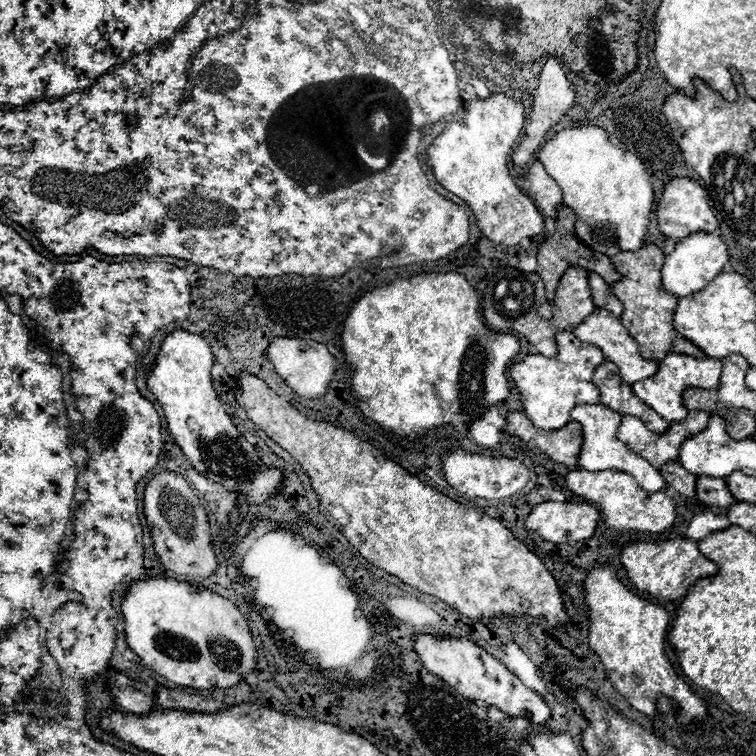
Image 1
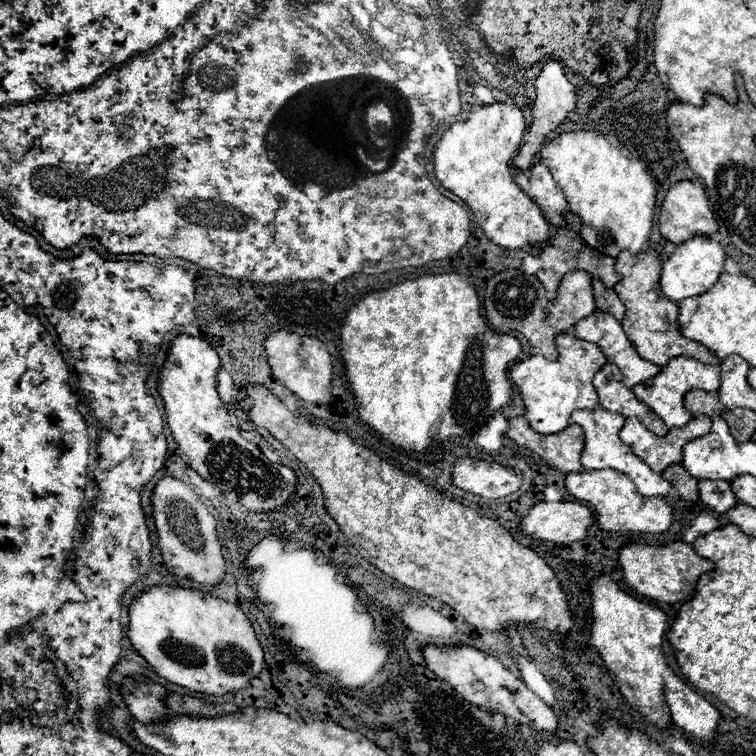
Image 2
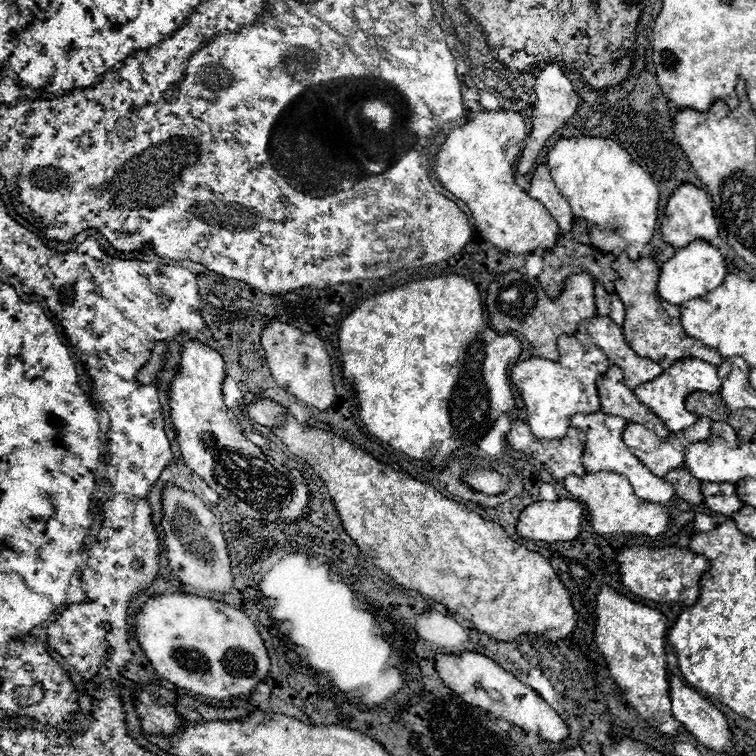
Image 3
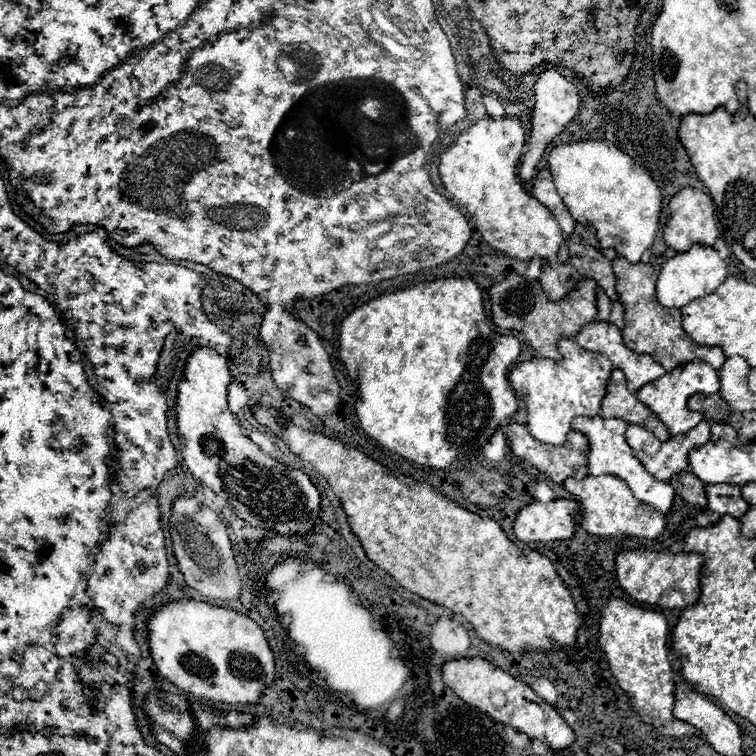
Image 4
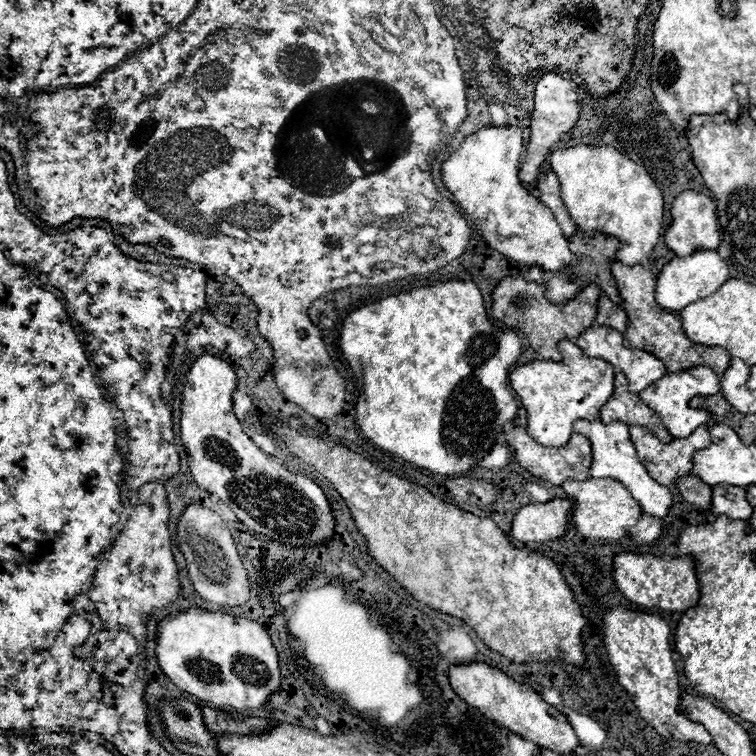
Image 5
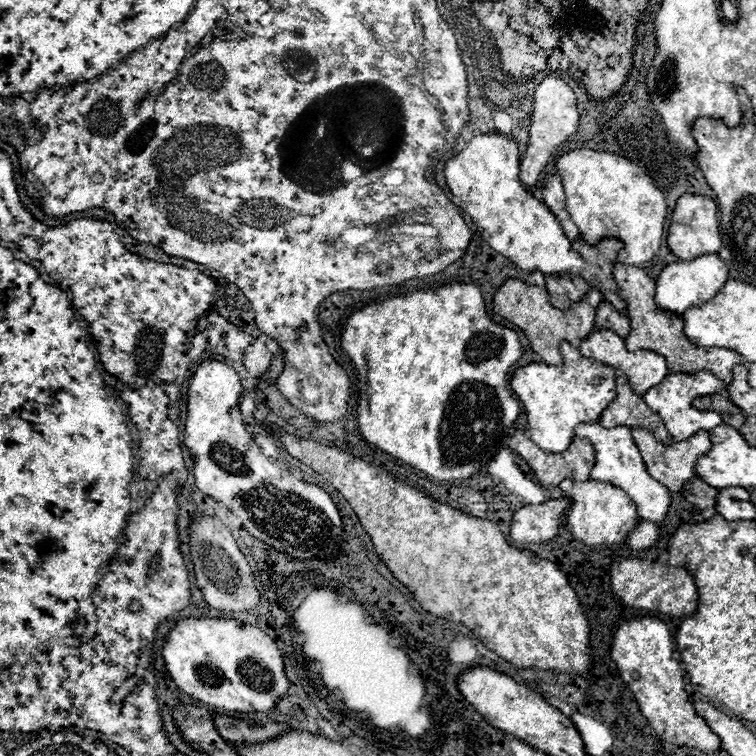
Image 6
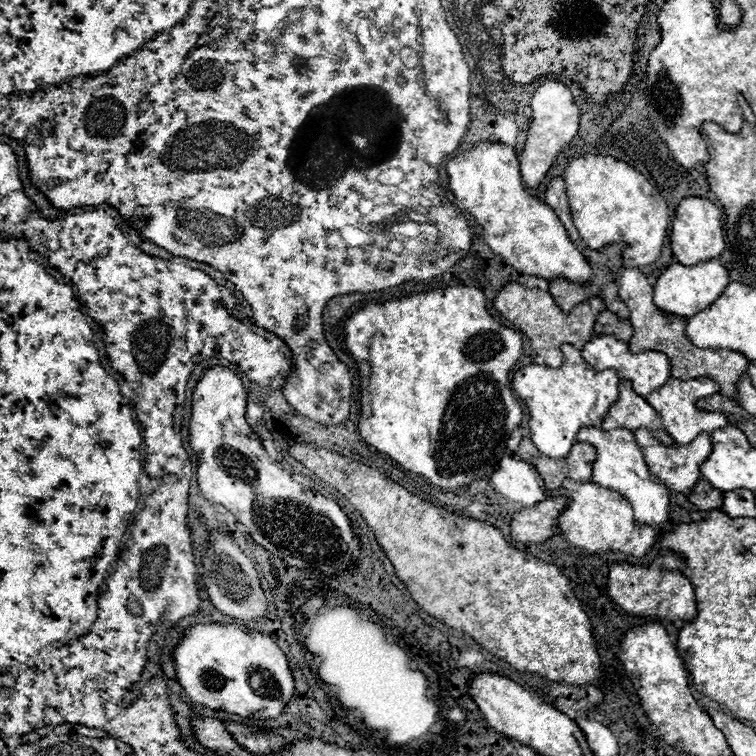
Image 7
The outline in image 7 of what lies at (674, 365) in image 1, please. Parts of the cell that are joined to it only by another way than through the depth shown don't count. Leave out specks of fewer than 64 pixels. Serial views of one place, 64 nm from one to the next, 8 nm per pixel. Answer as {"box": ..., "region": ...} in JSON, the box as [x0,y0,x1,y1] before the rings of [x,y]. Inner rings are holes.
{"box":[646,376,728,444],"region":[[[700,376],[698,380],[680,380],[680,378],[670,378],[664,386],[652,390],[646,396],[646,402],[662,416],[664,428],[666,432],[674,438],[676,444],[690,444],[700,432],[714,432],[716,428],[724,428],[728,424],[724,414],[718,412],[700,412],[694,404],[698,398],[702,396],[712,396],[718,394],[720,386],[716,384],[716,380],[710,380],[706,376]]]}

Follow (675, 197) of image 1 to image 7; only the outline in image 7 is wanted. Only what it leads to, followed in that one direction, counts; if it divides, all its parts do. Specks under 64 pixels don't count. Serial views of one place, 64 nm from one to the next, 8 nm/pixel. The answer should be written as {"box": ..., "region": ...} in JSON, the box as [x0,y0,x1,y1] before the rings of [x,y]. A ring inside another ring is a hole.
{"box":[670,196,724,266],"region":[[[688,196],[682,200],[676,208],[674,220],[672,220],[672,230],[670,230],[670,248],[676,256],[678,262],[692,266],[696,262],[704,262],[708,258],[718,258],[724,250],[724,236],[722,236],[722,210],[698,196]]]}

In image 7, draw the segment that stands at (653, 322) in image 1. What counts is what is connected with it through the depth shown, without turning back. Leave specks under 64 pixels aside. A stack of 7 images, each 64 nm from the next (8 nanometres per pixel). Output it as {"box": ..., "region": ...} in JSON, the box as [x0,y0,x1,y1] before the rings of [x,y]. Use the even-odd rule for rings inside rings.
{"box":[616,268,748,398],"region":[[[620,268],[616,272],[616,284],[618,284],[618,296],[626,302],[630,310],[630,324],[634,328],[634,334],[628,342],[630,352],[644,352],[644,350],[656,350],[664,352],[670,358],[670,374],[680,380],[692,380],[698,376],[708,376],[720,384],[720,394],[734,398],[736,396],[736,384],[742,372],[748,368],[748,360],[732,350],[710,350],[710,348],[698,348],[694,346],[684,330],[686,330],[686,318],[682,316],[672,316],[652,304],[652,294],[654,286],[646,280],[644,272],[638,268]]]}

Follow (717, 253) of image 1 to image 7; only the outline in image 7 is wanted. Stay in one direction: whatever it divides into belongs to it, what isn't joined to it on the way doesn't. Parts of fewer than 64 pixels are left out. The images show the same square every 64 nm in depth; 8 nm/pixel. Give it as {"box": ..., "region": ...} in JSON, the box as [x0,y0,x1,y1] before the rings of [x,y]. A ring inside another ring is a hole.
{"box":[654,258,728,316],"region":[[[718,258],[694,264],[694,266],[684,266],[684,264],[670,264],[656,280],[654,286],[654,304],[670,314],[678,314],[678,316],[692,316],[696,312],[700,312],[702,308],[708,308],[724,290],[724,286],[728,286],[728,270],[722,266],[722,262]]]}

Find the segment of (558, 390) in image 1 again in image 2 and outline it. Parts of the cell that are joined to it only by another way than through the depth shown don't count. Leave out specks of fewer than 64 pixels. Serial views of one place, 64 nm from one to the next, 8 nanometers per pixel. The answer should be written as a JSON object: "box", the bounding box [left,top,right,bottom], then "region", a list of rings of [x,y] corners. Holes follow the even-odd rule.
{"box":[510,334,606,434],"region":[[[558,334],[558,360],[546,360],[544,356],[530,356],[510,368],[510,380],[518,386],[526,406],[526,418],[530,426],[540,434],[558,434],[570,424],[570,414],[578,408],[596,408],[598,394],[592,386],[594,374],[606,364],[604,354],[596,344],[584,344],[572,334]]]}

